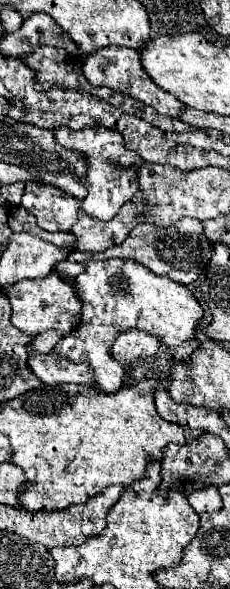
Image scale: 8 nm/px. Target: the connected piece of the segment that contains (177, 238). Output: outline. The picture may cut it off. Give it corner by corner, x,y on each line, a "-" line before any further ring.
180,218
176,224
166,228
158,228
152,224
138,224
120,246
106,250
104,258
132,258
150,268
154,274
168,276
188,286
196,282
202,274
206,274
206,266
212,258
212,244
204,234
202,222
198,222
196,218

